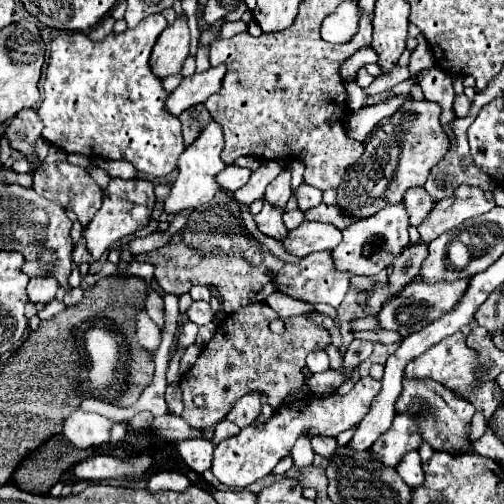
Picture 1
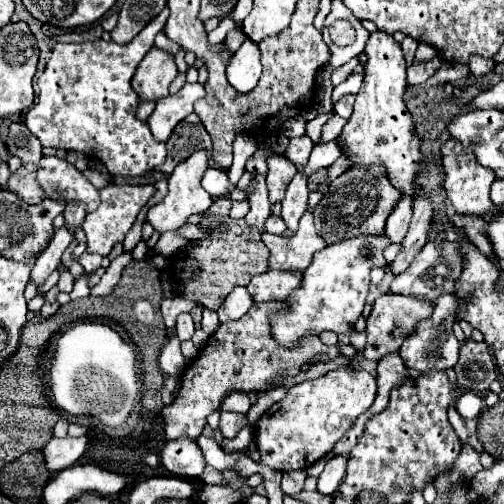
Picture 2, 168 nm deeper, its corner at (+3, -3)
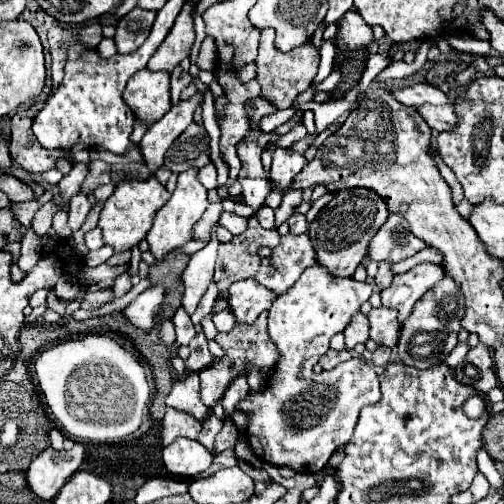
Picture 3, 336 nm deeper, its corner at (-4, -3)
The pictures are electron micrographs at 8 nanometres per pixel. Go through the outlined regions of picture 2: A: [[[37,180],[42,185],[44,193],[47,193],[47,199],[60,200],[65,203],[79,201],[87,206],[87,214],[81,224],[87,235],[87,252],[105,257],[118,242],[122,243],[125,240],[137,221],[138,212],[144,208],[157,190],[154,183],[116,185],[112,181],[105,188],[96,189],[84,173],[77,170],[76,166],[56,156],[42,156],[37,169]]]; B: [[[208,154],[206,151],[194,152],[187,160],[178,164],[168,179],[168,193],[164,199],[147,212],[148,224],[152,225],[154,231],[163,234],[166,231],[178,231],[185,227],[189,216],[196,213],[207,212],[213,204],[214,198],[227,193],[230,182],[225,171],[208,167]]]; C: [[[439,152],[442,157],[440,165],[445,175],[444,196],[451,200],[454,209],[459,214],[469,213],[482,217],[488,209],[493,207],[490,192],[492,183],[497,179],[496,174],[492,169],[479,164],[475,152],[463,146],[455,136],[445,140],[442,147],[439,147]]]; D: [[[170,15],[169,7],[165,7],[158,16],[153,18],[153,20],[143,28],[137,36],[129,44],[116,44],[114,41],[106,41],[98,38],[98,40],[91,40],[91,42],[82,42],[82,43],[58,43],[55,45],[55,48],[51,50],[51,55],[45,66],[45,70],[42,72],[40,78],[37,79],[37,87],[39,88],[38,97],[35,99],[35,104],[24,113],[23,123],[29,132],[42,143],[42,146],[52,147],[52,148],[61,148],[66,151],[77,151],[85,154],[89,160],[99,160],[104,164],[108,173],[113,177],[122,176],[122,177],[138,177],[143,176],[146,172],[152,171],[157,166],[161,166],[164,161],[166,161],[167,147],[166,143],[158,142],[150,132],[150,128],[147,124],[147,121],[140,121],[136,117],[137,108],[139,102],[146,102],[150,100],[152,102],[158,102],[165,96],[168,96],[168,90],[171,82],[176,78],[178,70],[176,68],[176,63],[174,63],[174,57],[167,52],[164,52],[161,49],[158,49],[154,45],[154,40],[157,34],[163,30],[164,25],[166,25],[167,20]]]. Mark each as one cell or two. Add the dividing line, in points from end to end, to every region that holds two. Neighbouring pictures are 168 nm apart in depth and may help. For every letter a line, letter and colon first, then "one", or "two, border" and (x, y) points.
A: two, border (99, 189), (100, 202), (94, 209), (87, 212)
B: two, border (208, 167), (201, 176), (200, 184), (213, 198)
C: one
D: two, border (154, 46), (140, 59), (129, 82), (140, 101)

